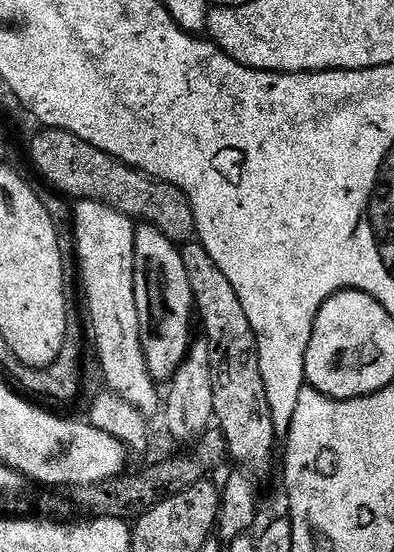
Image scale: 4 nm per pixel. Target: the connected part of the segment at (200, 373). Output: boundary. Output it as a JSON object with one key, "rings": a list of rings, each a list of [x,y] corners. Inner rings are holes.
{"rings":[[[200,335],[193,340],[192,346],[188,348],[186,359],[178,367],[178,371],[172,380],[166,385],[166,400],[162,405],[164,421],[168,424],[168,433],[176,441],[181,441],[181,446],[188,447],[200,441],[209,429],[213,428],[216,412],[214,411],[214,371],[210,367],[210,343],[208,338]]]}

